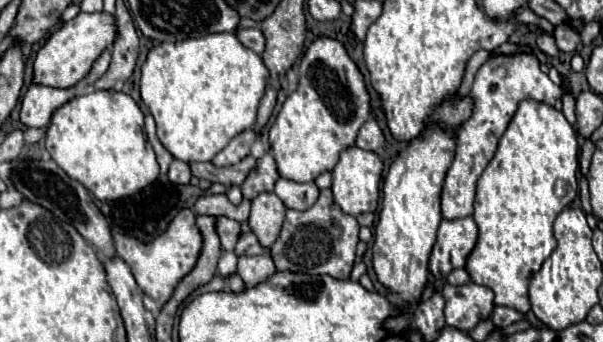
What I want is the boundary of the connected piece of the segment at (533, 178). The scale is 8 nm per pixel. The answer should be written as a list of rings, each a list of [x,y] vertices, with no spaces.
[[[531,98],[519,104],[515,116],[511,118],[505,134],[499,140],[493,160],[489,162],[489,166],[485,168],[485,172],[477,182],[473,220],[479,226],[479,240],[473,252],[469,254],[465,266],[475,284],[487,286],[495,292],[495,304],[515,308],[521,314],[527,314],[531,310],[527,298],[529,280],[557,246],[557,240],[553,236],[553,222],[557,214],[565,206],[569,206],[579,194],[577,154],[579,154],[577,132],[567,122],[561,110],[555,110],[553,106]]]

